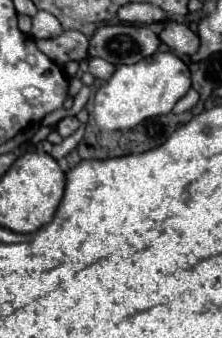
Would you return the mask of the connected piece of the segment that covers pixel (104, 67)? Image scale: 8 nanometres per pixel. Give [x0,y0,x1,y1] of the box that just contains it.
[89,58,113,80]

